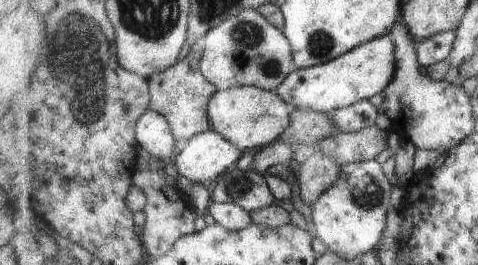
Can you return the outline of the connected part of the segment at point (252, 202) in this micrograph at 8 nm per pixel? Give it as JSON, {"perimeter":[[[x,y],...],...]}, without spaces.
{"perimeter":[[[233,166],[212,186],[213,201],[237,203],[250,213],[276,204],[276,195],[265,175]]]}

